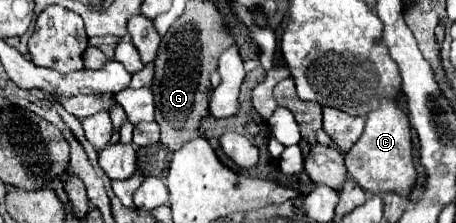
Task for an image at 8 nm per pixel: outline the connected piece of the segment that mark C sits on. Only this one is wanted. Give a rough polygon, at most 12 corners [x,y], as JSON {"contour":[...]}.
{"contour":[[394,97],[366,117],[344,155],[372,193],[408,195],[416,169],[406,113]]}

